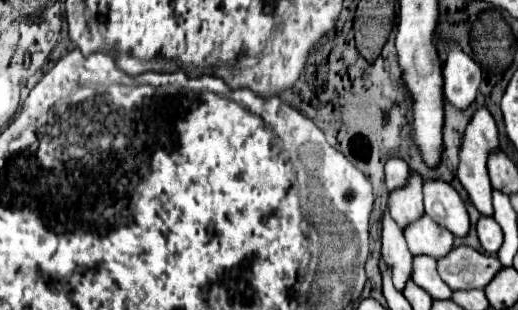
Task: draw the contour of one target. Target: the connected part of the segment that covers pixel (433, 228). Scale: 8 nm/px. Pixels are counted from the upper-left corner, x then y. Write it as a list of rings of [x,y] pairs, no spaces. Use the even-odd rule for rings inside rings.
[[[423,216],[421,220],[409,224],[405,230],[405,240],[413,256],[425,254],[435,260],[441,260],[451,252],[451,248],[455,248],[455,236],[435,224],[429,216]]]

